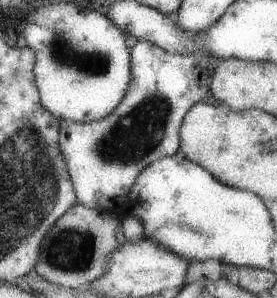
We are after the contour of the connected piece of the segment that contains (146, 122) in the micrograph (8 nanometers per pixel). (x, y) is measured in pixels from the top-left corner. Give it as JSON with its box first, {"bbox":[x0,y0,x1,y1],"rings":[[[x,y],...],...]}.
{"bbox":[58,41,213,214],"rings":[[[137,41],[130,48],[130,79],[119,104],[102,119],[90,123],[58,121],[58,143],[76,196],[76,202],[94,209],[120,214],[135,177],[148,164],[171,157],[179,148],[179,129],[183,115],[197,102],[209,98],[208,84],[213,59],[205,51],[170,53],[156,44]]]}

